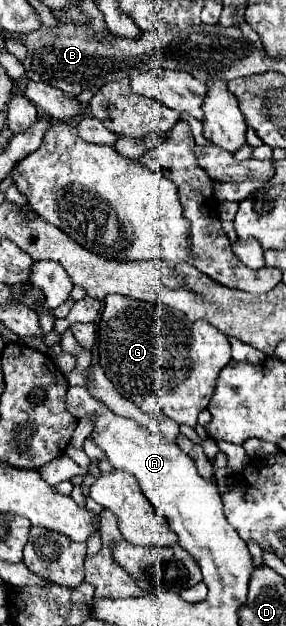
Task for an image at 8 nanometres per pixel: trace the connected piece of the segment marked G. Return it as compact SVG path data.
M119 295L105 297L105 309L99 321L99 365L113 381L115 389L133 401L143 413L153 415L155 407L161 407L161 411L179 425L195 427L199 411L209 405L211 393L215 391L215 377L219 377L219 369L223 369L229 361L229 339L207 321L191 323L183 313L161 303L135 301Z

